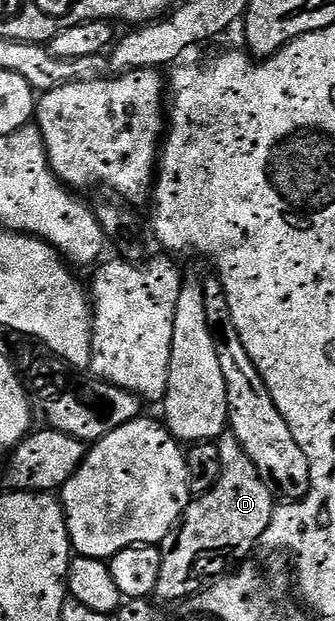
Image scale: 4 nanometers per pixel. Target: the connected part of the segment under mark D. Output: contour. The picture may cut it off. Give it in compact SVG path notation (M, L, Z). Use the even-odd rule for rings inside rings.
M226 432L221 435L217 442L219 448L219 464L221 471L217 482L196 500L190 501L176 527L172 537L167 537L159 543L161 552L161 567L159 568L159 580L155 591L158 603L181 602L192 599L198 590L202 589L203 581L193 571L193 565L200 560L204 554L230 554L233 558L245 558L253 549L258 549L263 532L267 532L267 524L271 524L271 516L275 509L275 495L263 484L259 472L255 472L255 464L247 456L247 452L239 444L235 435Z

